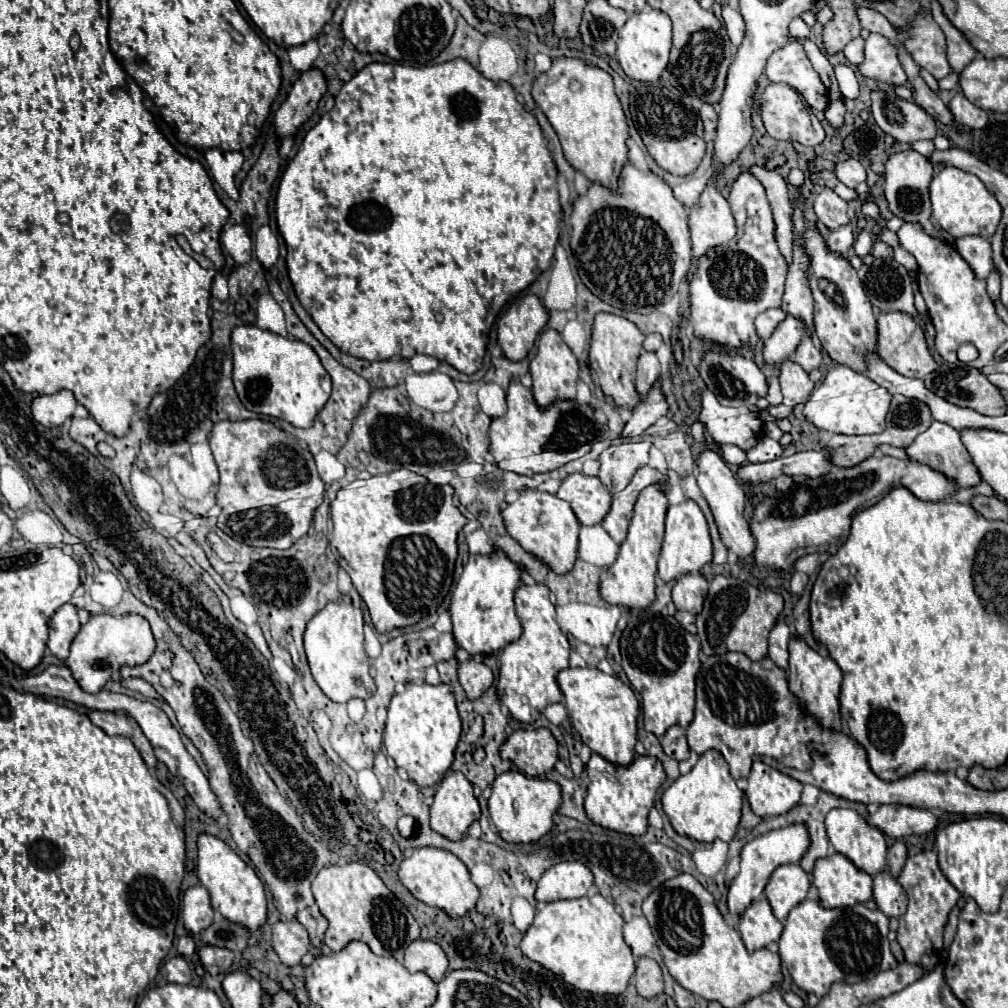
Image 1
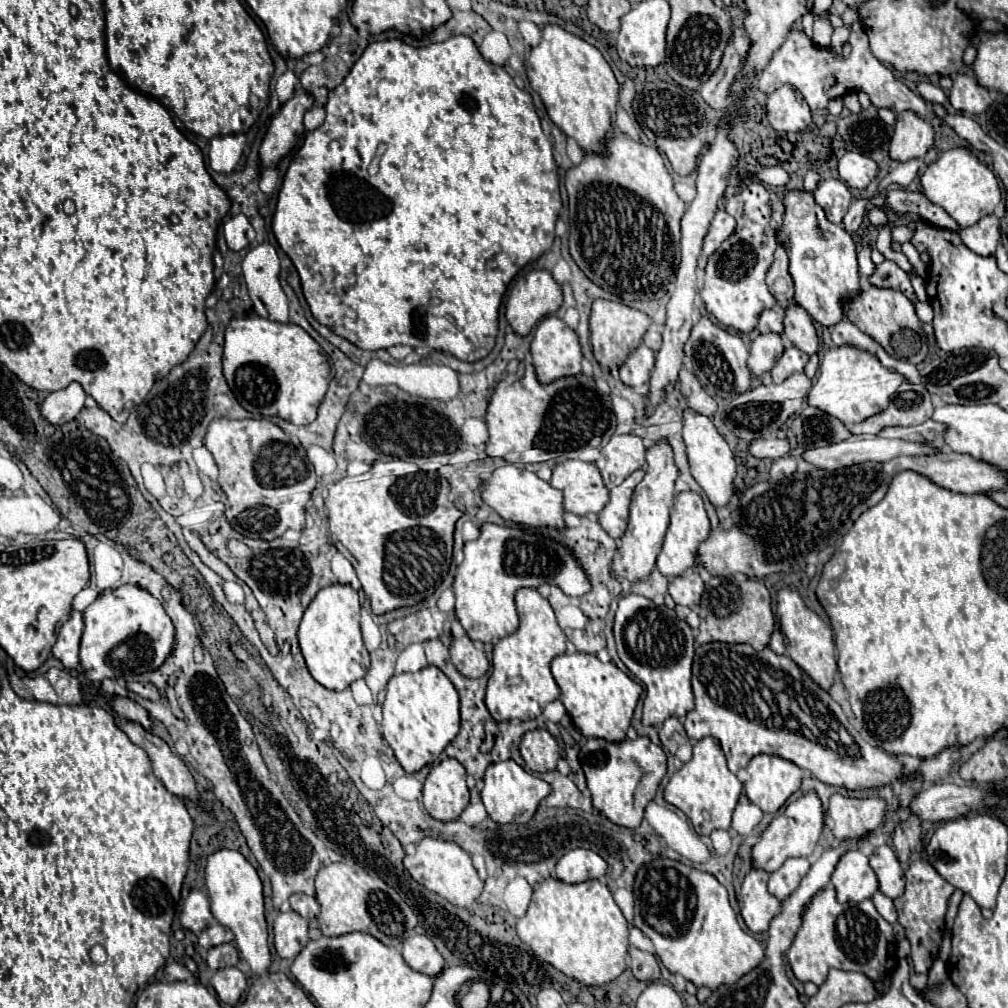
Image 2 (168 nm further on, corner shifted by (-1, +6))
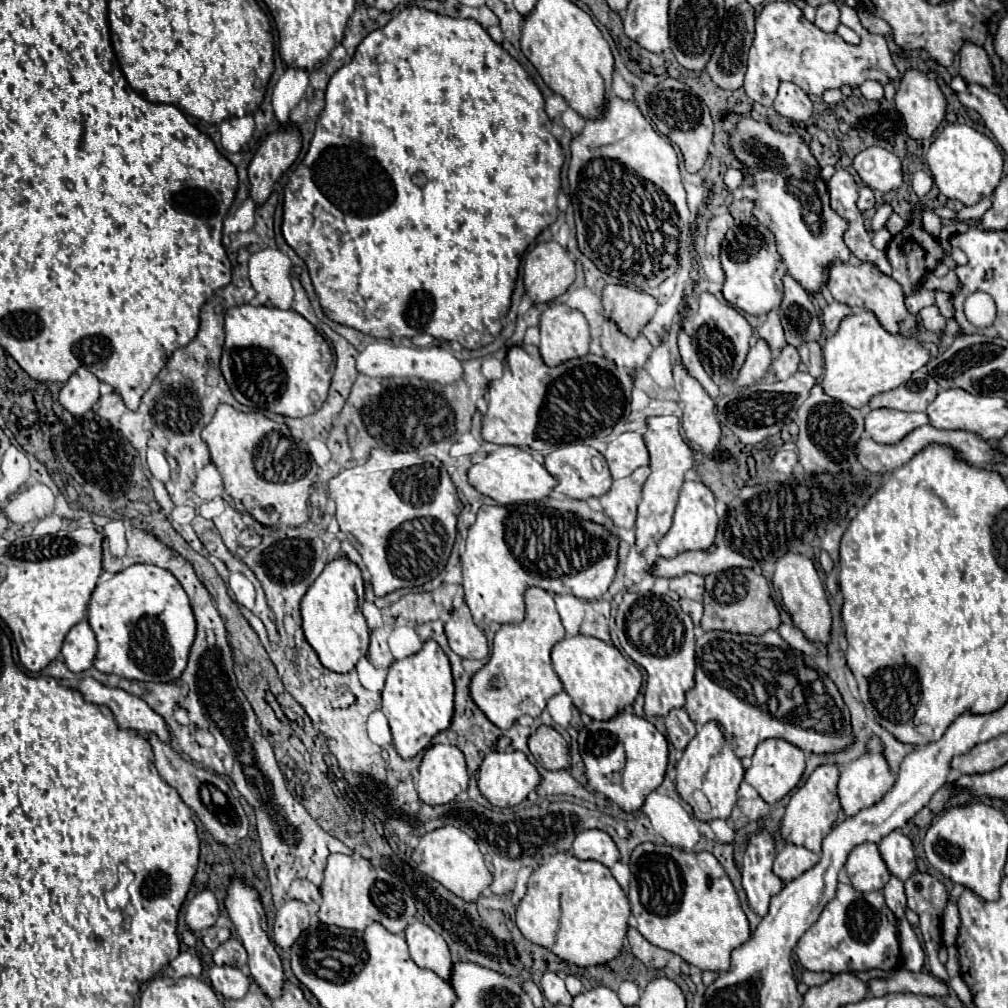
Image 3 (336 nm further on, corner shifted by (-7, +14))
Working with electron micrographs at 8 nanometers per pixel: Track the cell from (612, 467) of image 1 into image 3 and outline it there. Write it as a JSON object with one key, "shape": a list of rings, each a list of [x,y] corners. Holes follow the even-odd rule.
{"shape":[[[625,432],[609,442],[605,450],[605,460],[611,470],[613,480],[629,476],[635,468],[649,464],[649,452],[643,436],[637,432]]]}

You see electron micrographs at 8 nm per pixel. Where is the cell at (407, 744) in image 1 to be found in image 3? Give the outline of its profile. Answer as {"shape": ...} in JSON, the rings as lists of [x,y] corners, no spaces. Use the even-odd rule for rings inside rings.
{"shape":[[[425,640],[419,652],[403,660],[395,660],[389,666],[381,710],[389,720],[393,746],[401,758],[413,758],[427,748],[437,732],[449,728],[453,718],[453,692],[455,688],[449,670],[449,658],[433,640]]]}

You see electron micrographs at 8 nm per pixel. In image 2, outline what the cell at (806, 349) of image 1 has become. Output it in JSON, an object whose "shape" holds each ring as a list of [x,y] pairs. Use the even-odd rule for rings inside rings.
{"shape":[[[791,346],[789,350],[785,350],[785,354],[781,356],[781,360],[771,370],[773,384],[783,382],[785,378],[789,378],[795,372],[803,372],[803,368],[805,368],[807,362],[809,362],[809,354],[803,354],[799,348]]]}

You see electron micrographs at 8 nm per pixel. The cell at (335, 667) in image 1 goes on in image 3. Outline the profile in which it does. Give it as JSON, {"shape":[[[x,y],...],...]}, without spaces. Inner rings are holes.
{"shape":[[[337,558],[325,566],[301,600],[302,629],[307,642],[317,652],[321,664],[333,672],[351,672],[369,648],[369,628],[361,612],[363,598],[361,570],[349,558]]]}

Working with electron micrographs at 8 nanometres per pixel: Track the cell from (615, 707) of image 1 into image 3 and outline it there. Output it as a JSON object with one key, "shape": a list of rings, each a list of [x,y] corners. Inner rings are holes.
{"shape":[[[565,636],[553,646],[551,662],[573,704],[579,708],[579,712],[585,712],[593,720],[609,720],[617,712],[631,706],[643,682],[635,664],[625,660],[613,644],[593,636]]]}

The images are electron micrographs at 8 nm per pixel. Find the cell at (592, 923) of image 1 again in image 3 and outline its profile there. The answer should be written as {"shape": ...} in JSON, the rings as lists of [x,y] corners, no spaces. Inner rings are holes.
{"shape":[[[557,852],[529,876],[527,892],[517,906],[517,928],[561,960],[585,968],[613,960],[621,952],[629,916],[627,894],[607,866]]]}

